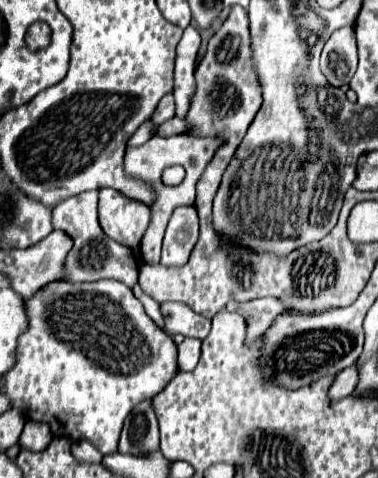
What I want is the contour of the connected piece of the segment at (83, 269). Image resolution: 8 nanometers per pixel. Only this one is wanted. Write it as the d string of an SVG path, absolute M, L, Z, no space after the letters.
M83 191L73 195L52 209L51 219L55 229L69 233L75 241L73 249L65 259L63 281L95 281L95 279L117 279L129 287L137 283L137 263L131 257L129 247L111 241L99 227L97 221L97 195L95 191Z

